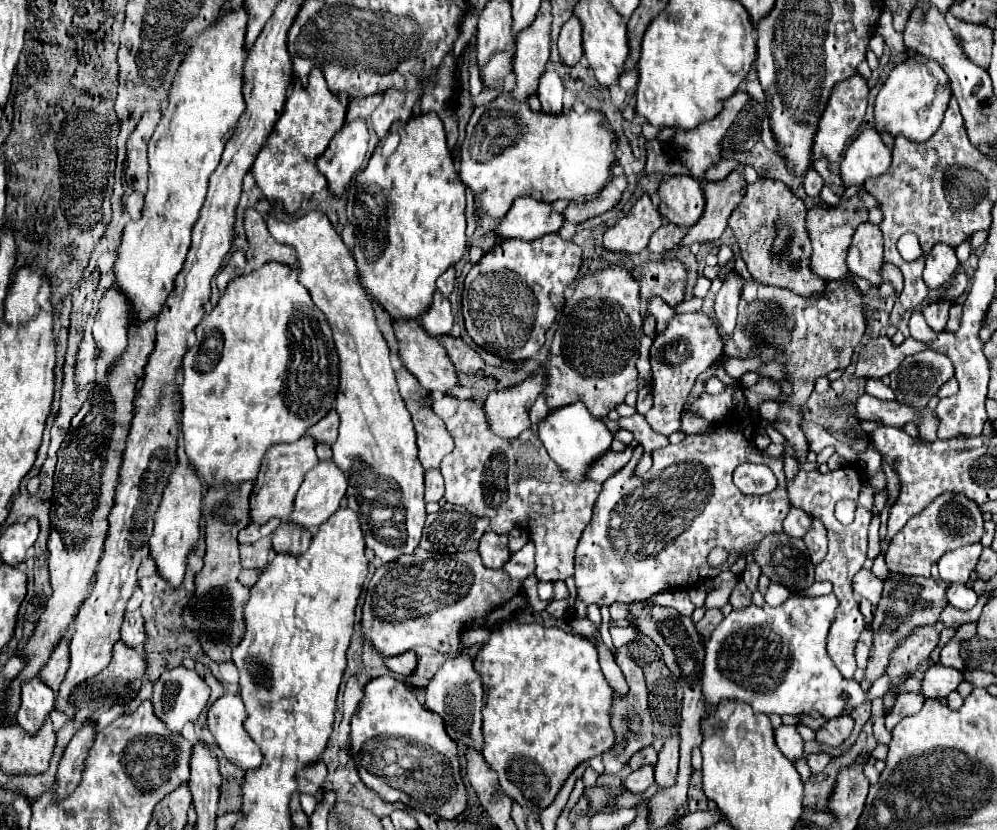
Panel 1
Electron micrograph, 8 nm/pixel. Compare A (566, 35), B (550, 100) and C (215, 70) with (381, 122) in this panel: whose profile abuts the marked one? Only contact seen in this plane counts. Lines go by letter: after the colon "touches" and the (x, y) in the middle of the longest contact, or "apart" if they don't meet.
A: apart
B: apart
C: apart

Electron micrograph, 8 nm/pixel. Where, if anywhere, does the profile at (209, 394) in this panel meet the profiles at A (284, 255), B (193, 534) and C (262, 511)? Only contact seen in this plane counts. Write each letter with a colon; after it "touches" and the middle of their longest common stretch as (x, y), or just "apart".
A: touches (272, 261)
B: touches (193, 470)
C: touches (270, 447)

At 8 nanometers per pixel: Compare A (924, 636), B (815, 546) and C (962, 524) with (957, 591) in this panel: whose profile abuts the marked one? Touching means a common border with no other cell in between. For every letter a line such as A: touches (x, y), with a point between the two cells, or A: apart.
A: apart
B: apart
C: apart

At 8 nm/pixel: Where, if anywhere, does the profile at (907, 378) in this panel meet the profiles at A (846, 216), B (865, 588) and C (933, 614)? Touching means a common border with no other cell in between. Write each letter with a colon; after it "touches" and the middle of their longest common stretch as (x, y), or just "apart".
A: apart
B: apart
C: apart

